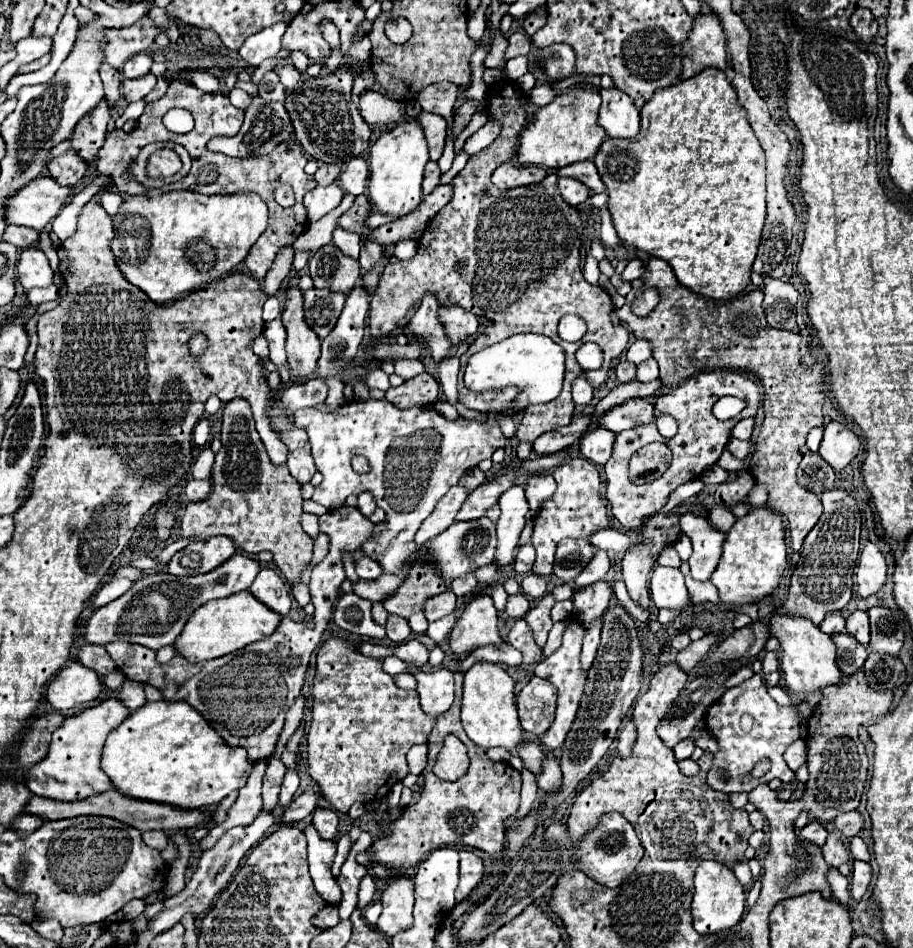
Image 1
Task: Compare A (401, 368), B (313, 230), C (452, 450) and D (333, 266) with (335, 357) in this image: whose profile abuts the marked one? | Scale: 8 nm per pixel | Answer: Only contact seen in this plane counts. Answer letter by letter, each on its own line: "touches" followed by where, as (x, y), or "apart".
A: apart
B: apart
C: touches (337, 408)
D: touches (353, 288)

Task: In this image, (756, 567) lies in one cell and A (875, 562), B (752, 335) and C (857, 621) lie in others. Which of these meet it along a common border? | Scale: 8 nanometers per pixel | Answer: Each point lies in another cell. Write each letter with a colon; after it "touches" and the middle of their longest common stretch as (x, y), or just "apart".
A: apart
B: touches (780, 512)
C: apart

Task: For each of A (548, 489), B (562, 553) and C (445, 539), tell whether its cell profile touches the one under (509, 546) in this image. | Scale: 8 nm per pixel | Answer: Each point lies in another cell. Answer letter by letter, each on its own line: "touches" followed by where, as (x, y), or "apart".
A: touches (526, 498)
B: apart
C: touches (496, 542)

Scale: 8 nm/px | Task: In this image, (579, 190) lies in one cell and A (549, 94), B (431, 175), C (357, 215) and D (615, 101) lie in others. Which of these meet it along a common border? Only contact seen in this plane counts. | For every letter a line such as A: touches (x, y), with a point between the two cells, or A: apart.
A: apart
B: apart
C: apart
D: apart

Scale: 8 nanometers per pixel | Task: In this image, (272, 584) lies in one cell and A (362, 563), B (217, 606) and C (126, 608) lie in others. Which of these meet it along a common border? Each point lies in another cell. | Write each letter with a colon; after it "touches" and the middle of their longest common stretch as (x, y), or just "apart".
A: apart
B: touches (264, 603)
C: touches (254, 578)

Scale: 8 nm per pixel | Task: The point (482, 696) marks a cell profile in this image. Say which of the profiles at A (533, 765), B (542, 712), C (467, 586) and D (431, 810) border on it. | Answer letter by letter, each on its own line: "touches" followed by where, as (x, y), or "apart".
A: touches (519, 744)
B: touches (519, 720)
C: apart
D: touches (460, 716)

